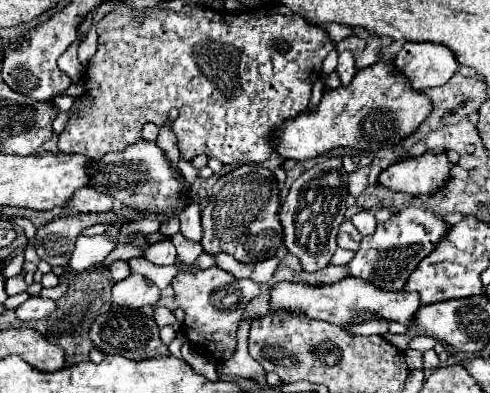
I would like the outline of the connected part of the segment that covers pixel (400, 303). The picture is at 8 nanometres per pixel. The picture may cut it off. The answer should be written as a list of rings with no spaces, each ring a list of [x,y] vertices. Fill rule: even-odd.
[[[345,278],[335,284],[303,284],[303,282],[279,282],[271,286],[271,298],[269,298],[269,310],[289,310],[295,314],[305,314],[309,318],[325,320],[331,324],[353,324],[353,312],[355,310],[371,310],[377,312],[385,320],[397,320],[405,326],[411,324],[413,312],[419,308],[419,296],[417,292],[381,292],[373,288],[373,284],[361,280],[361,278]]]

